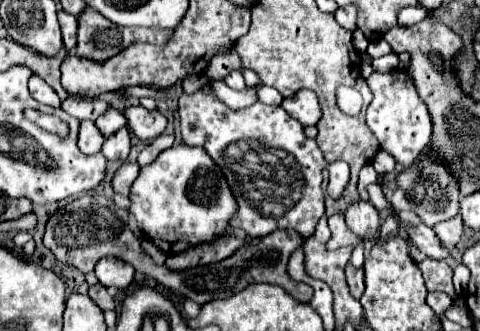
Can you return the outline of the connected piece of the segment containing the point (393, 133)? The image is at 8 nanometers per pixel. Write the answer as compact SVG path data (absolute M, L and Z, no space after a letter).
M394 70L388 74L372 72L366 78L366 82L374 92L374 100L370 102L368 112L366 112L368 128L378 138L382 150L392 154L394 160L398 164L402 164L404 168L410 168L424 152L424 148L430 140L430 134L432 134L432 124L430 124L424 102L418 98L410 76L402 70Z

